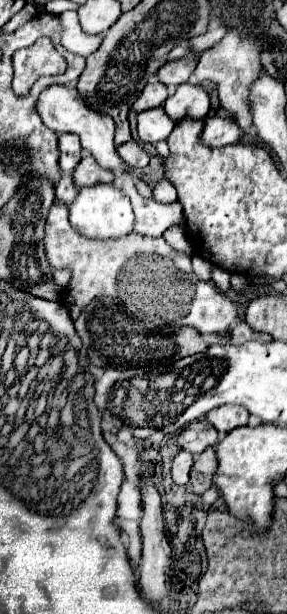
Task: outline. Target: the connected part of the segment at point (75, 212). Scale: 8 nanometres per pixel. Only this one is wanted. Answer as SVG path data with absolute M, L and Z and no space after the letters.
M100 184L100 186L82 188L78 192L74 204L70 206L70 224L86 238L108 240L108 238L120 238L130 234L134 224L134 214L128 196L124 196L112 184Z

